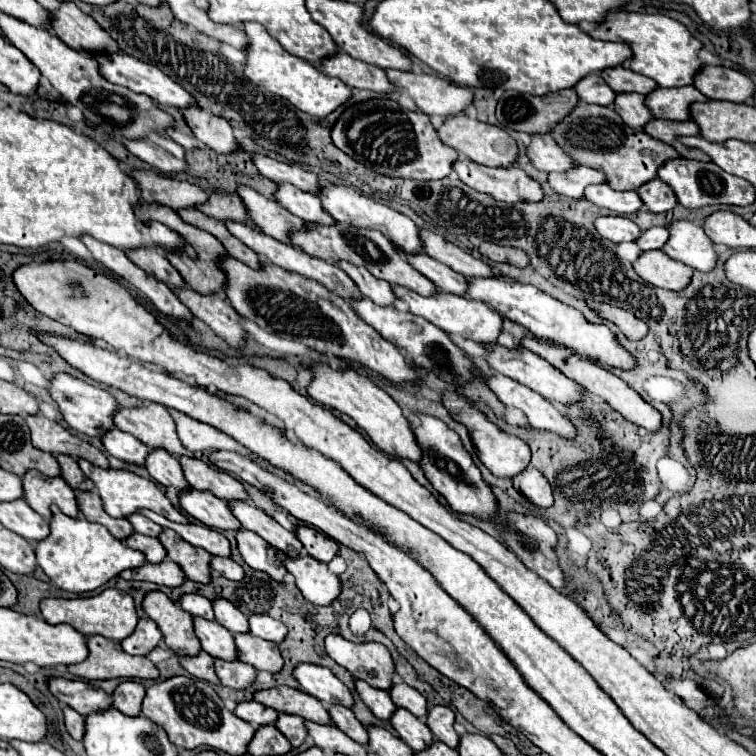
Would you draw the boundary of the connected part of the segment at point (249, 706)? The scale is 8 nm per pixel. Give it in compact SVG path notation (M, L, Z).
M255 700L239 702L235 708L235 714L239 718L247 720L249 724L273 724L277 720L277 710L273 710L269 706L261 706Z

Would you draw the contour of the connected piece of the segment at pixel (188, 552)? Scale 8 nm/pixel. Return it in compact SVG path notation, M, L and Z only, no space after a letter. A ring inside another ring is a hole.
M163 528L163 532L159 534L159 540L167 550L167 558L177 562L189 580L203 582L203 584L209 582L211 554L207 550L201 550L201 548L187 544L183 538L177 538L177 534L173 534L173 530L169 530L169 528Z

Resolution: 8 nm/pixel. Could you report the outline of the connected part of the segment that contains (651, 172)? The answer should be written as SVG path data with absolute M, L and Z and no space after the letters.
M577 104L561 122L551 128L549 134L563 148L563 152L573 158L575 166L589 166L603 172L613 190L637 190L637 186L657 176L657 166L679 156L669 144L651 138L643 130L629 128L609 106Z

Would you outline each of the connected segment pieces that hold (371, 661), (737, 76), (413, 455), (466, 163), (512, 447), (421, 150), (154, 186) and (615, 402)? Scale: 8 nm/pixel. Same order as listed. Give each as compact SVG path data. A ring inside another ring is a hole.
M329 634L325 638L327 654L347 668L353 678L361 678L375 688L389 690L393 676L393 660L389 650L379 642L355 644L339 634Z
M703 66L693 78L693 86L711 100L729 102L747 102L755 92L749 76L725 66Z
M319 364L313 368L313 382L307 388L309 396L317 404L325 404L327 408L339 410L341 414L347 414L355 420L355 424L367 432L371 442L387 452L393 458L407 458L415 464L421 462L423 454L417 444L417 438L409 426L409 420L403 416L401 406L381 388L377 388L369 378L359 376L355 370L337 372L331 370L327 364Z
M459 158L453 172L473 190L489 194L503 202L537 202L543 198L541 186L529 178L517 164L489 168L469 158Z
M445 392L445 394L443 394L443 404L445 404L445 408L447 408L449 412L455 410L455 412L457 412L457 420L463 422L463 424L469 428L471 440L473 440L473 444L475 444L475 448L477 448L477 456L479 456L479 460L483 462L483 466L485 466L487 470L491 470L491 474L495 474L495 476L499 476L499 478L513 478L513 476L521 474L521 472L529 466L529 460L531 460L531 450L529 450L529 446L527 446L523 440L501 432L501 430L499 430L495 424L491 424L479 410L471 408L469 400L465 400L465 398L461 398L461 396L453 394L453 392Z
M387 96L363 100L363 102L357 102L357 104L351 104L349 108L345 108L343 114L337 118L337 122L331 128L331 140L347 156L355 158L357 162L361 162L367 168L373 168L377 174L391 176L391 178L439 180L451 172L451 164L459 158L459 154L453 148L445 146L439 140L433 124L429 122L429 118L423 112L407 110L399 102L395 102L393 98L387 98Z
M131 172L141 190L141 200L147 204L161 204L173 210L193 208L207 202L209 194L199 186L183 180L173 180L157 172Z
M525 338L521 344L523 344L527 350L531 350L531 352L539 354L541 358L545 358L545 360L547 360L549 364L553 364L555 368L559 368L567 378L571 378L571 380L575 380L577 384L585 386L591 394L601 396L613 410L617 410L619 414L623 414L629 422L633 422L633 424L637 424L637 426L641 426L641 428L645 428L645 430L649 430L649 432L657 432L657 430L663 426L663 416L661 416L661 412L659 412L655 406L651 406L649 402L645 402L633 388L629 388L621 378L617 378L613 372L605 370L605 368L599 366L597 362L591 362L591 360L587 360L587 358L581 358L581 356L573 354L571 350L565 350L565 348L559 348L559 346L553 346L553 344L545 344L545 342L535 340L535 338Z

